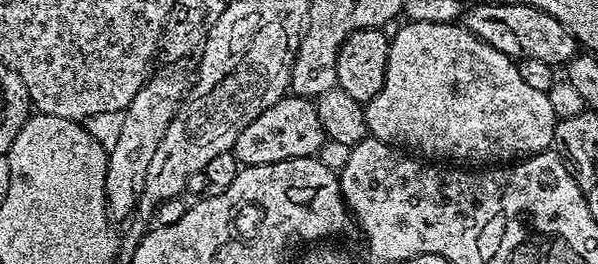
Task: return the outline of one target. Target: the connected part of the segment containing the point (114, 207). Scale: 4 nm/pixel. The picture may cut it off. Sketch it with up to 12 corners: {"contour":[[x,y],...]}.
{"contour":[[169,68],[148,77],[108,149],[114,221],[136,209],[148,164],[184,97]]}

